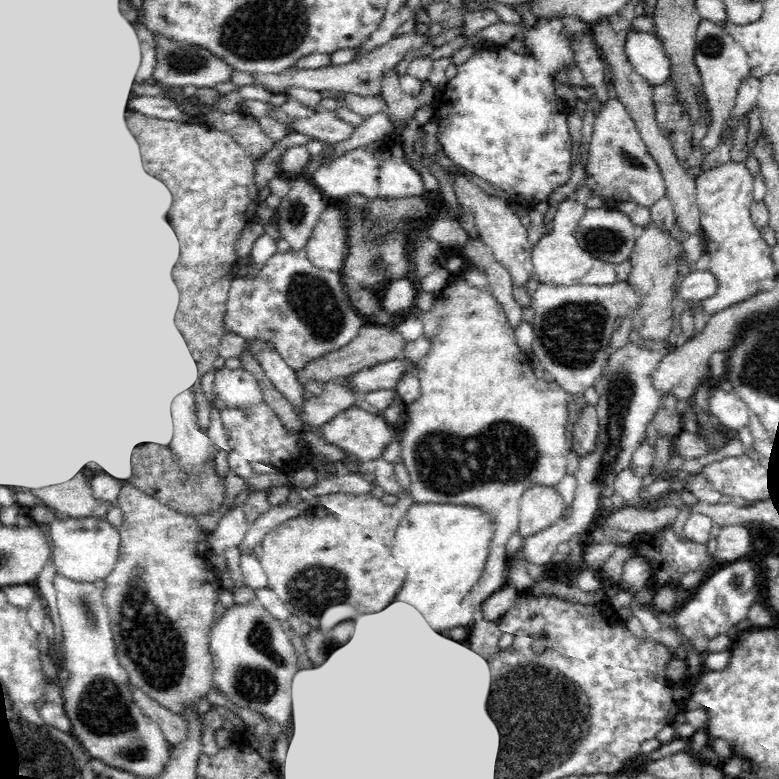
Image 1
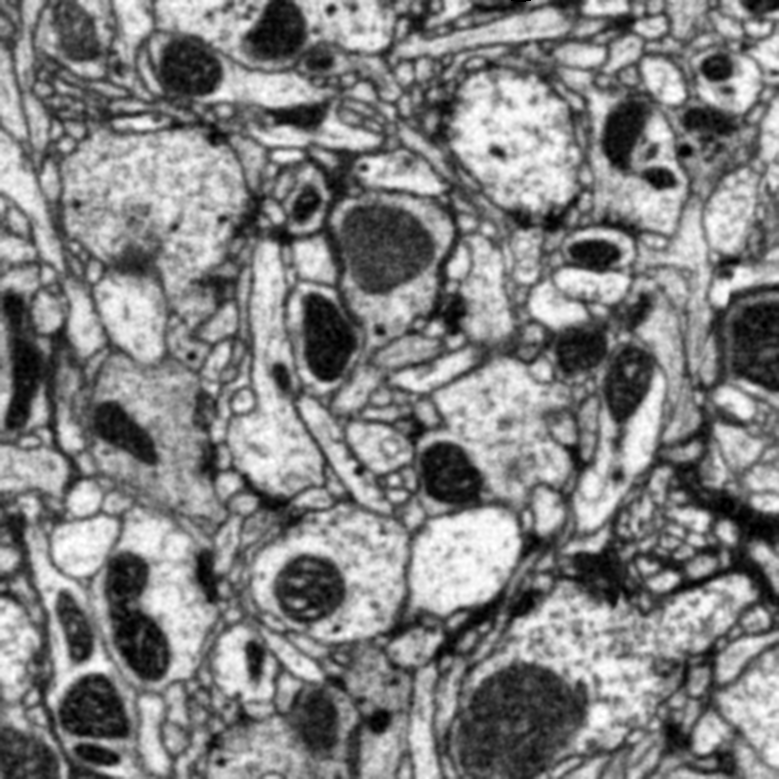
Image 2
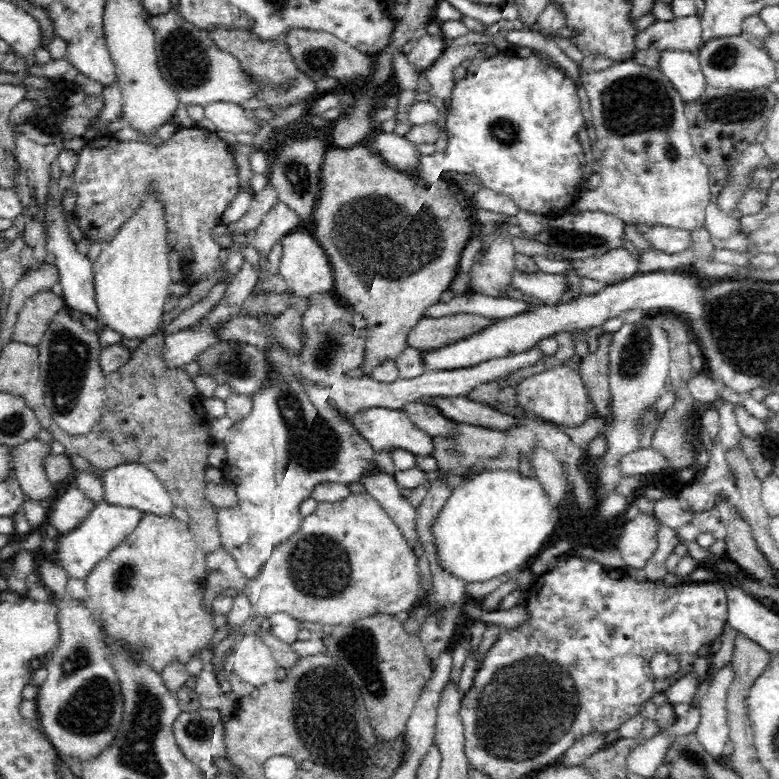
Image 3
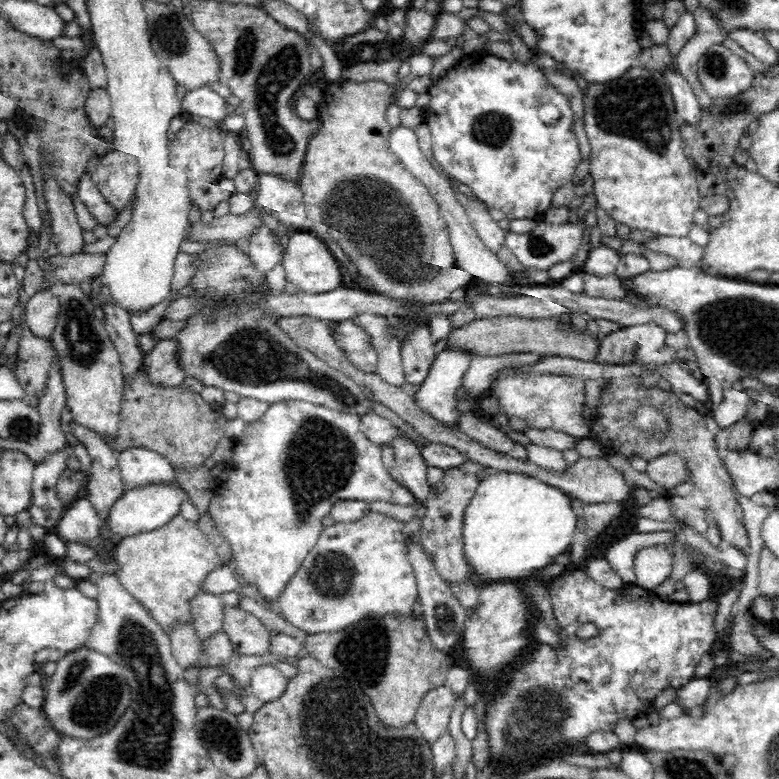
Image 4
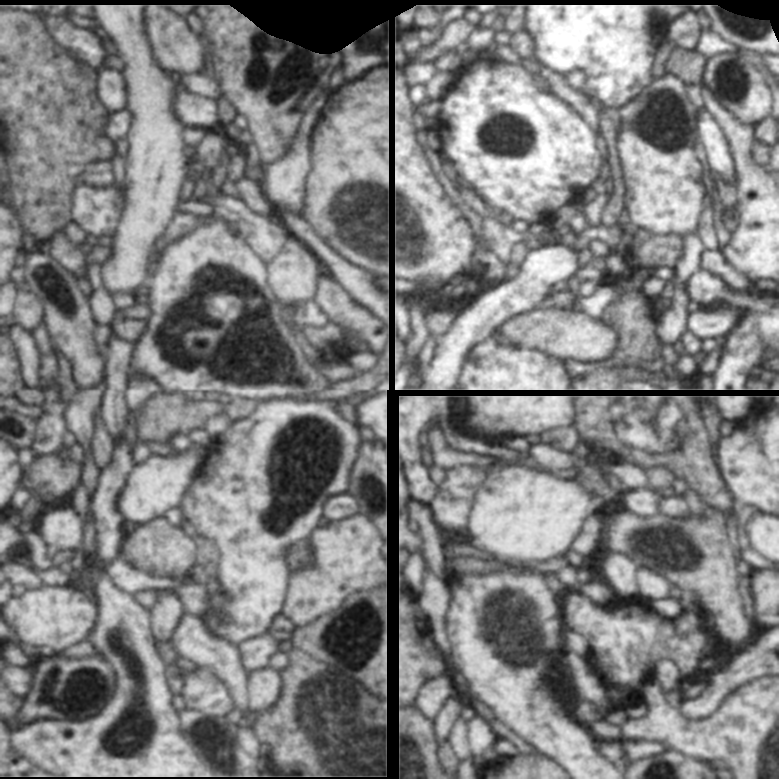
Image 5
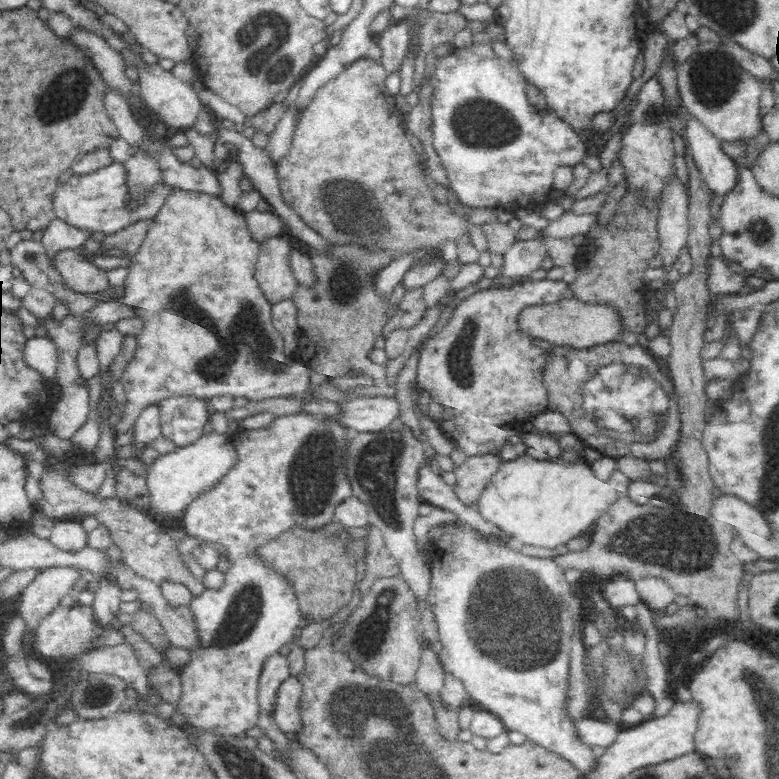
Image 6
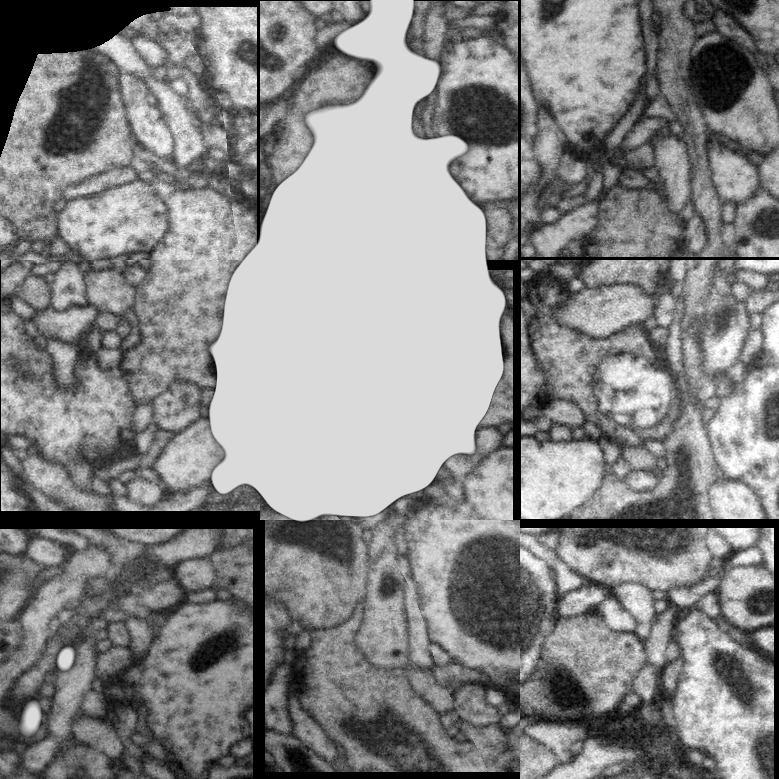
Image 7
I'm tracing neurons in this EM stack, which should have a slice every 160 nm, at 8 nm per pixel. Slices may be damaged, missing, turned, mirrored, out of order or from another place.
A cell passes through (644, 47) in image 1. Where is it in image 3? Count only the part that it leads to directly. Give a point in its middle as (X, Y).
(682, 69)

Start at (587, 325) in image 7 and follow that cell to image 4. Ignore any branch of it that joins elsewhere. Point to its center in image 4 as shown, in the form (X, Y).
(507, 335)

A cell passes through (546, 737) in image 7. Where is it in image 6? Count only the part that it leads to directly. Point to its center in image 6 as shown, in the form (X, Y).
(595, 733)

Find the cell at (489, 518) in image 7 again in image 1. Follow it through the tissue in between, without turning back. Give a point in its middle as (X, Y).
(439, 551)

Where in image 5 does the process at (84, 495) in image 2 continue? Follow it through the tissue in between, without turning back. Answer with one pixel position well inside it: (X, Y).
(60, 527)

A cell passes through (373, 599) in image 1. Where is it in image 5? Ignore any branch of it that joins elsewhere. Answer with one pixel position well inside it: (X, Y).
(346, 555)

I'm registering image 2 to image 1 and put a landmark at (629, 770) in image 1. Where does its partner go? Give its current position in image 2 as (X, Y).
(623, 757)

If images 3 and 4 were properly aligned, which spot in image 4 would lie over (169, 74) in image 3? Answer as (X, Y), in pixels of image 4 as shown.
(162, 62)

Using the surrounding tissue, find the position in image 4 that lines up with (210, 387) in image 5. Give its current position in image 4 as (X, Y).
(221, 387)

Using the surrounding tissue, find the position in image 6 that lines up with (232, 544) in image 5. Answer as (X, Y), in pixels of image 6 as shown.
(246, 550)

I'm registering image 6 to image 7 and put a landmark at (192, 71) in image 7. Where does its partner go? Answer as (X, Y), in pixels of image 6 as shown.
(180, 50)

